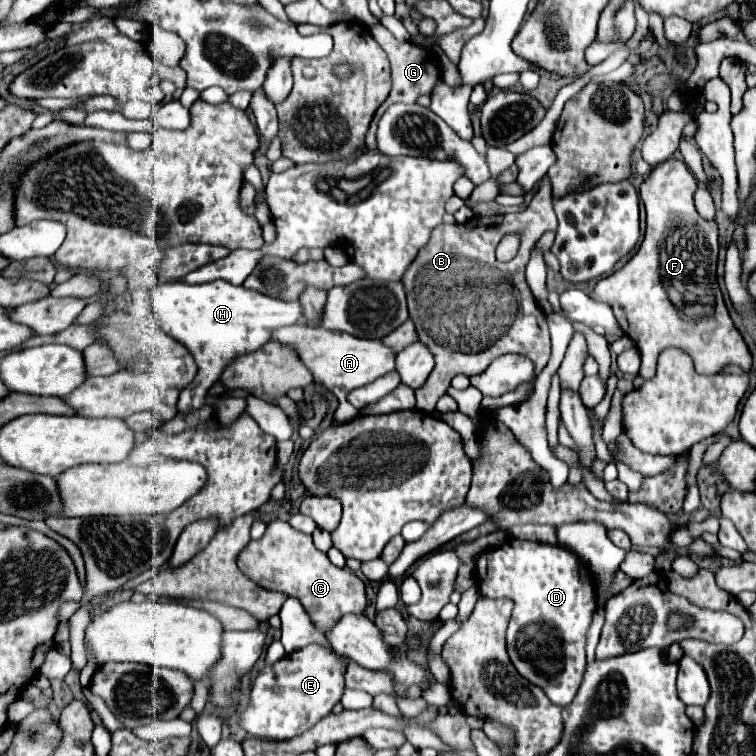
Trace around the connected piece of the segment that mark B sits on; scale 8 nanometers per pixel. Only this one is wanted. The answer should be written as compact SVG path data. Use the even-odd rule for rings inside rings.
M545 175L539 191L533 195L525 211L473 217L467 223L439 225L431 233L429 243L419 251L403 275L409 315L417 327L421 343L425 343L435 355L435 369L431 371L425 387L417 391L419 411L431 413L433 403L445 395L455 375L479 375L501 355L521 353L535 363L537 371L547 365L551 357L549 329L545 315L527 285L525 265L539 237L545 231L555 229L557 217L553 211L549 177ZM511 233L521 237L521 245L515 259L501 263L495 259L495 247Z

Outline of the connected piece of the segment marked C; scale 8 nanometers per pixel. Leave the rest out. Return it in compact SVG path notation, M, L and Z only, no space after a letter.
M271 521L265 535L259 541L251 541L237 561L239 569L257 585L299 599L313 625L323 633L329 633L339 617L345 617L347 613L361 615L367 607L363 581L351 569L335 567L327 555L313 545L311 535L293 529L285 521Z

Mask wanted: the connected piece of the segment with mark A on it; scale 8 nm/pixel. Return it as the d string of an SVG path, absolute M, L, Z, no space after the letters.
M297 323L291 327L277 329L273 333L273 341L279 341L283 345L291 345L293 349L297 349L299 357L313 373L315 383L325 385L325 389L337 397L339 405L333 419L339 422L350 421L359 413L355 407L347 402L346 397L349 391L353 391L361 385L369 385L377 377L383 377L387 373L397 371L397 365L395 365L397 351L383 345L383 341L379 341L379 339L359 339L359 337L353 337L349 333L343 333L343 331L327 331L321 327L311 329L305 323Z

